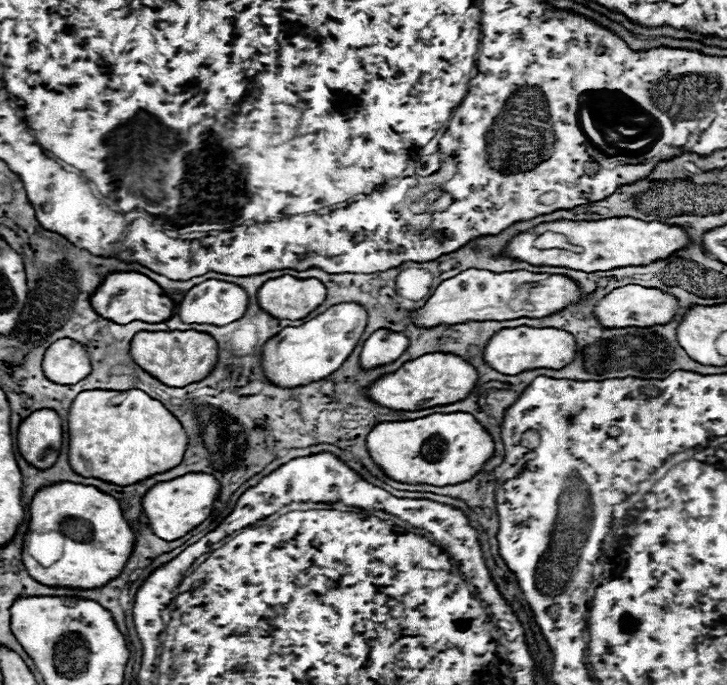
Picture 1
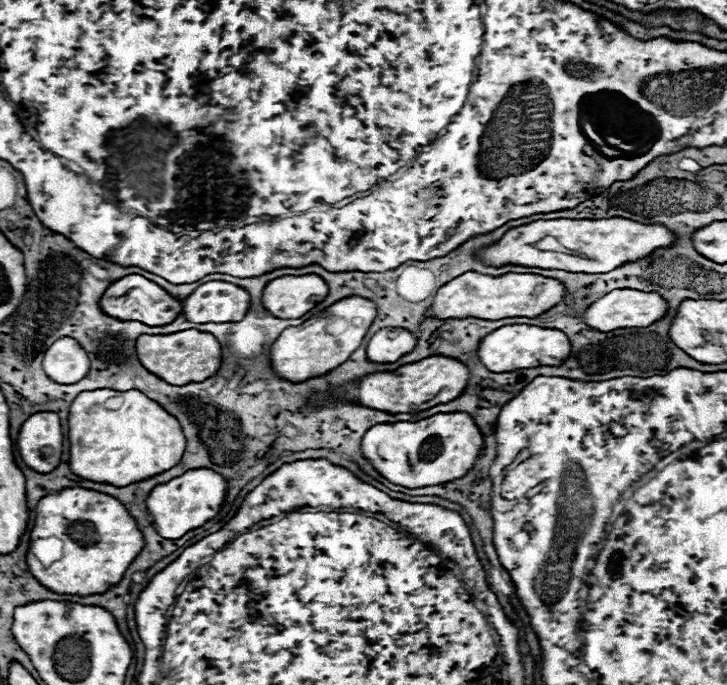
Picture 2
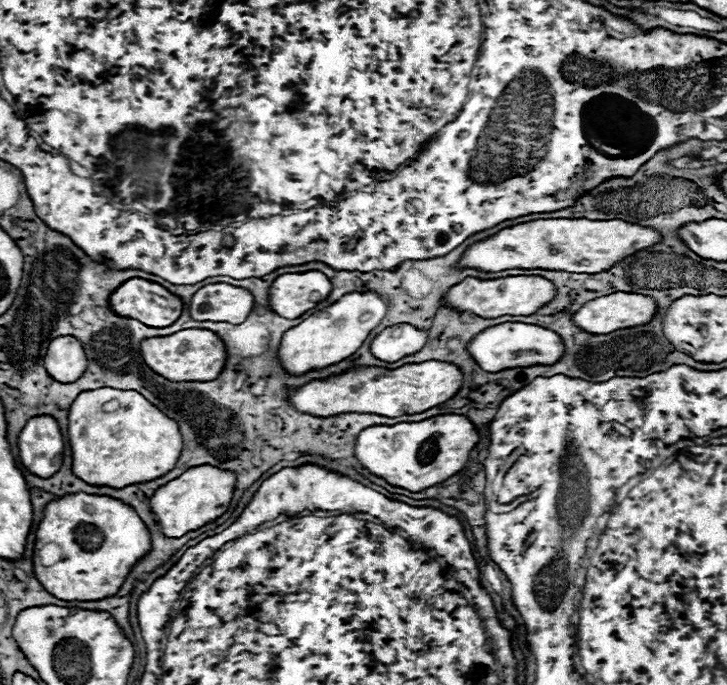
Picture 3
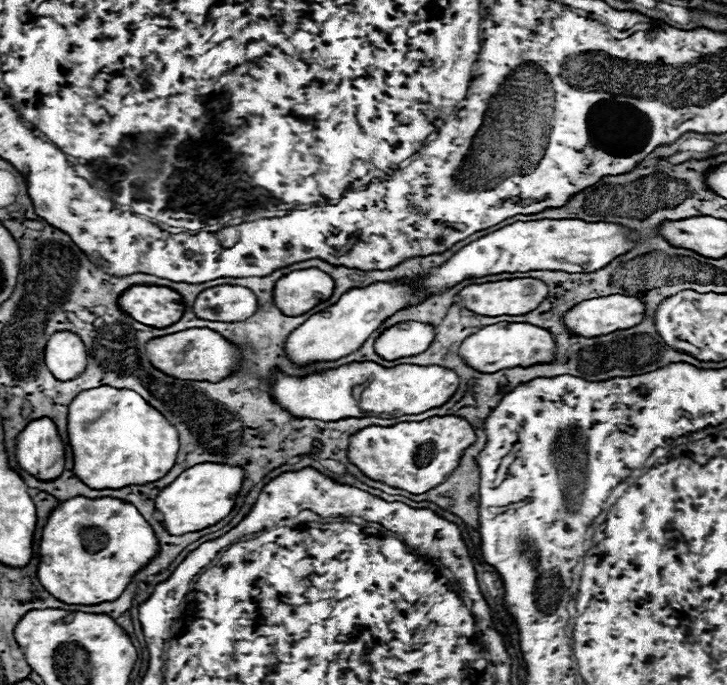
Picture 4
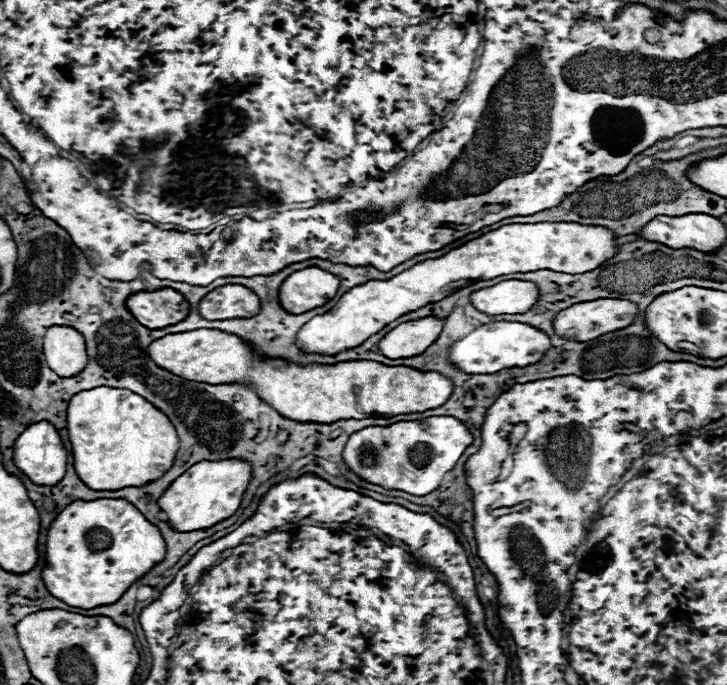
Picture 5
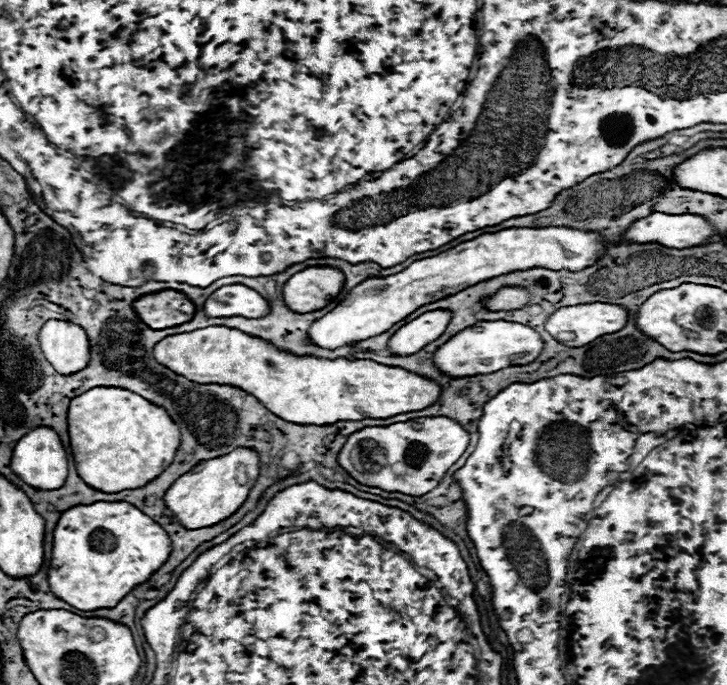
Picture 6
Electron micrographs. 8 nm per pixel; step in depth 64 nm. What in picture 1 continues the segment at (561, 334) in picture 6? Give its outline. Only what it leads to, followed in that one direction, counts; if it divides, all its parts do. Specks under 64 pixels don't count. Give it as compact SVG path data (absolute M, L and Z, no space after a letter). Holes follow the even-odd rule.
M624 286L616 288L606 294L594 308L594 318L600 322L602 328L648 328L654 324L666 324L674 318L678 310L678 302L672 294L664 294L656 288L642 288L642 286Z

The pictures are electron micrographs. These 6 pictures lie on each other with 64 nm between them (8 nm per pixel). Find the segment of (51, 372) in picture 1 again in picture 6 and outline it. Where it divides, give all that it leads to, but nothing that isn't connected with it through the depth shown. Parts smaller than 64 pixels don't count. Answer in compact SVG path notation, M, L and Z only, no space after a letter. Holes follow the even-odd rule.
M52 318L40 328L38 340L46 360L58 374L80 372L90 362L90 342L78 324Z

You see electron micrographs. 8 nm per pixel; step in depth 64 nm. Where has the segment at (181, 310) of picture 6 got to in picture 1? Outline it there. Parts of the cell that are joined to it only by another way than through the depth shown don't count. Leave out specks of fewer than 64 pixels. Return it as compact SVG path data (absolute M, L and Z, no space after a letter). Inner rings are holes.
M116 272L106 276L102 288L94 292L90 302L102 318L114 320L116 324L128 324L134 320L142 320L148 324L166 322L174 316L174 308L176 308L176 304L166 296L166 292L154 280L150 280L140 272Z

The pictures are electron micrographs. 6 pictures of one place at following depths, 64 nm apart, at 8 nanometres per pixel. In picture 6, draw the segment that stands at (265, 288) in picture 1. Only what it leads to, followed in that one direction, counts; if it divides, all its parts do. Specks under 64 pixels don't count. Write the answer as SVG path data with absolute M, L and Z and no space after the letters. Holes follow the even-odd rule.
M310 266L284 284L284 300L294 312L314 312L330 304L344 288L344 272L330 266Z

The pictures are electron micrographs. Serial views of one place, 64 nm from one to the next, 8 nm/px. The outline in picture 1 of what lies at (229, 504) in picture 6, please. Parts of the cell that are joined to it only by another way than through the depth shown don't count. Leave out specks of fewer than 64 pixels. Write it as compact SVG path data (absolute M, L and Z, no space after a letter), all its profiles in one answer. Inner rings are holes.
M188 472L186 476L178 476L168 482L160 482L152 486L144 498L144 514L150 520L152 532L162 538L162 540L178 540L198 524L202 524L214 510L214 502L218 500L220 494L220 484L214 476L206 472Z

